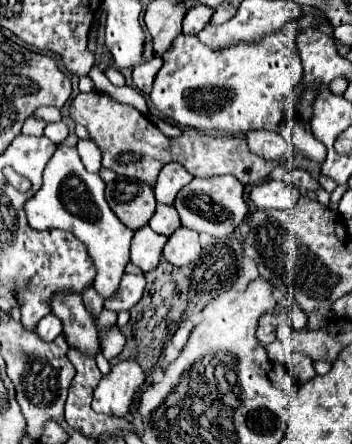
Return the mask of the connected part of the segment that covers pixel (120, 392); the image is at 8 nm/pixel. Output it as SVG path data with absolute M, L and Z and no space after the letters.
M122 360L110 368L110 374L100 380L94 390L92 410L124 418L130 412L134 396L140 392L146 376L138 362Z

